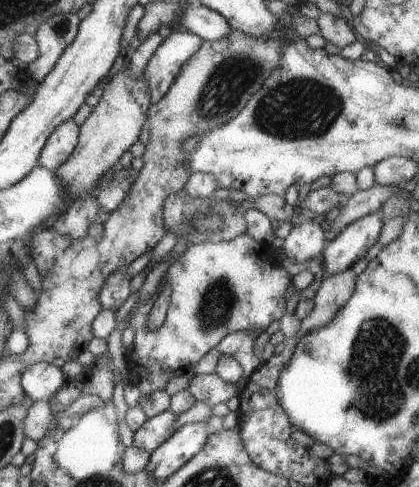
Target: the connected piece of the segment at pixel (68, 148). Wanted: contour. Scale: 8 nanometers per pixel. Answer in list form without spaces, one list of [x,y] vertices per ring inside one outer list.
[[[74,119],[60,123],[40,151],[40,167],[54,172],[60,165],[64,165],[64,161],[68,161],[68,157],[74,153],[79,135],[80,126],[74,123]]]

